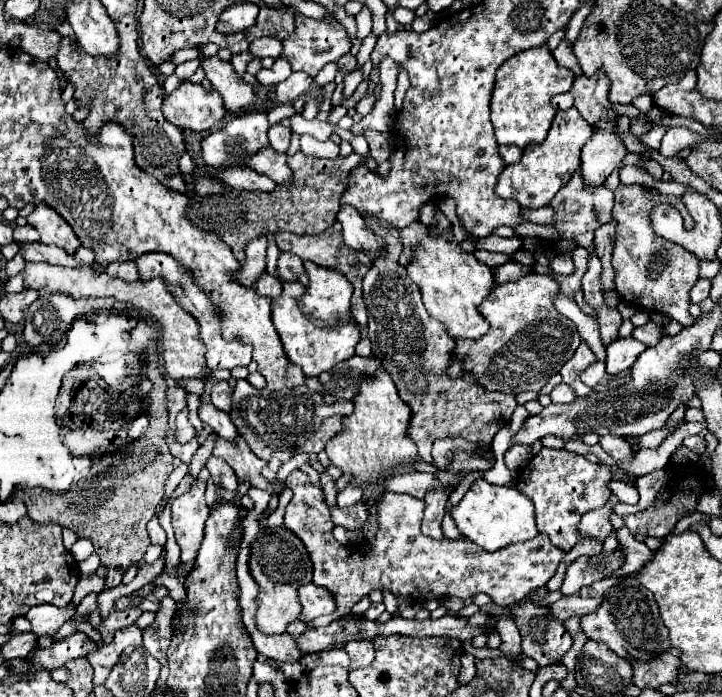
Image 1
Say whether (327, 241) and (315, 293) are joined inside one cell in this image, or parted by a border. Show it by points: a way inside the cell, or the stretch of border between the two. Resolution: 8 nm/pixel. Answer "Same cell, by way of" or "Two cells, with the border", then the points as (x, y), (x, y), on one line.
Two cells, with the border (304, 263), (310, 261), (318, 264), (318, 266), (340, 271), (350, 281), (350, 284), (353, 286), (351, 313), (356, 319), (357, 324)

